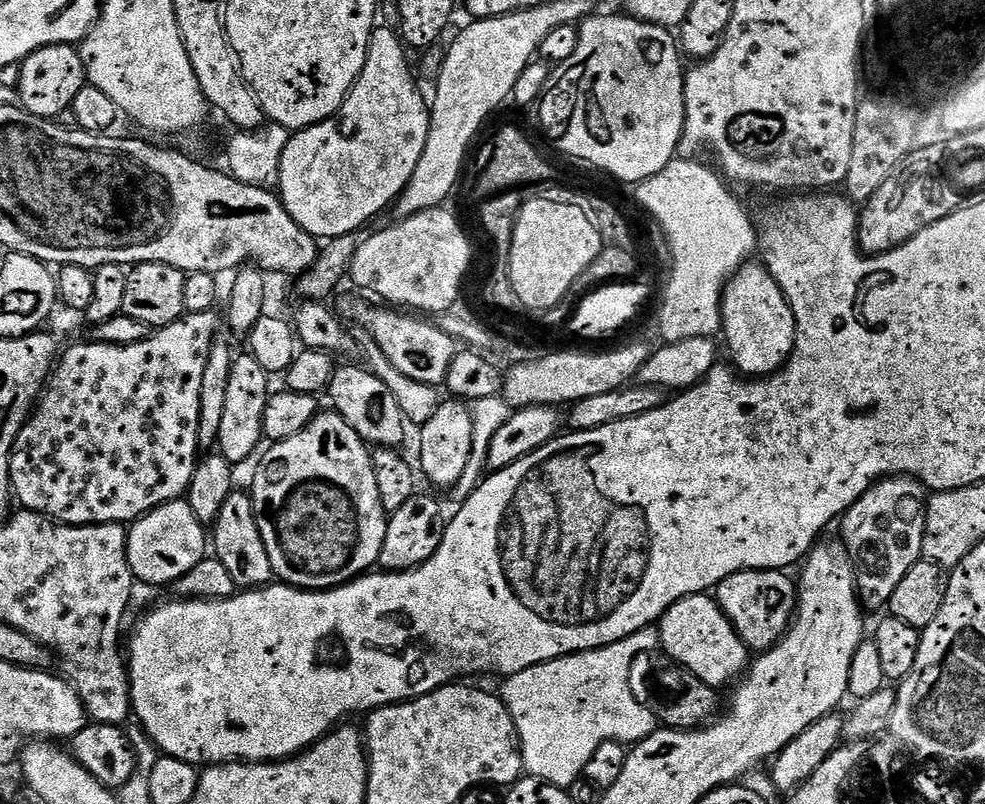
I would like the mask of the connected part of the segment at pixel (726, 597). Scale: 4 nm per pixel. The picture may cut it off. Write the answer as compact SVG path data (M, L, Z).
M749 570L747 572L736 572L732 576L721 580L714 589L714 599L719 604L725 616L731 620L737 634L746 643L749 649L767 650L779 643L781 636L788 631L790 621L794 615L796 600L794 588L787 580L785 573L780 570Z

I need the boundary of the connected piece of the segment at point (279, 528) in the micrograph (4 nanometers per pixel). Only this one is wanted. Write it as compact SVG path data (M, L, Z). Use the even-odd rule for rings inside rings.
M321 411L298 434L265 447L252 476L252 516L277 581L301 590L327 590L363 576L379 561L388 516L378 498L369 445L335 411Z

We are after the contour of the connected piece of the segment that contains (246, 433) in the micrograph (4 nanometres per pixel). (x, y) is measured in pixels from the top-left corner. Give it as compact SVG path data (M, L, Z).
M244 354L230 364L225 405L218 409L220 422L218 422L215 443L218 445L219 455L233 466L239 466L243 460L250 459L252 455L255 457L261 447L260 440L262 441L264 433L264 411L270 395L268 380L270 380L269 373L265 372L262 366L258 366L258 362L251 354Z

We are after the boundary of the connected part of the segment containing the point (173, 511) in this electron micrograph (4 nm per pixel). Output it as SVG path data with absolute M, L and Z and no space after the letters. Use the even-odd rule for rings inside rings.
M187 499L171 500L169 504L160 504L156 508L151 508L144 516L135 521L126 532L126 549L128 553L128 569L132 571L133 577L144 584L168 584L175 585L187 572L194 570L206 559L204 552L204 532L205 527L201 524L190 510Z

